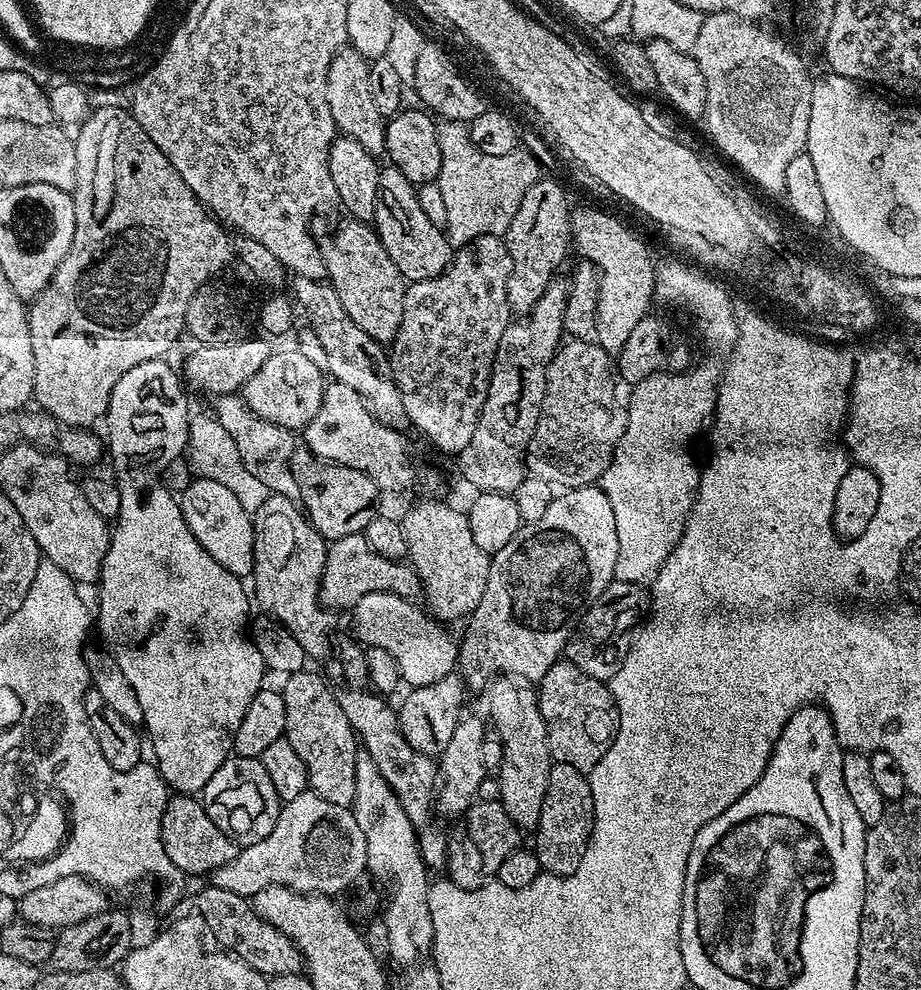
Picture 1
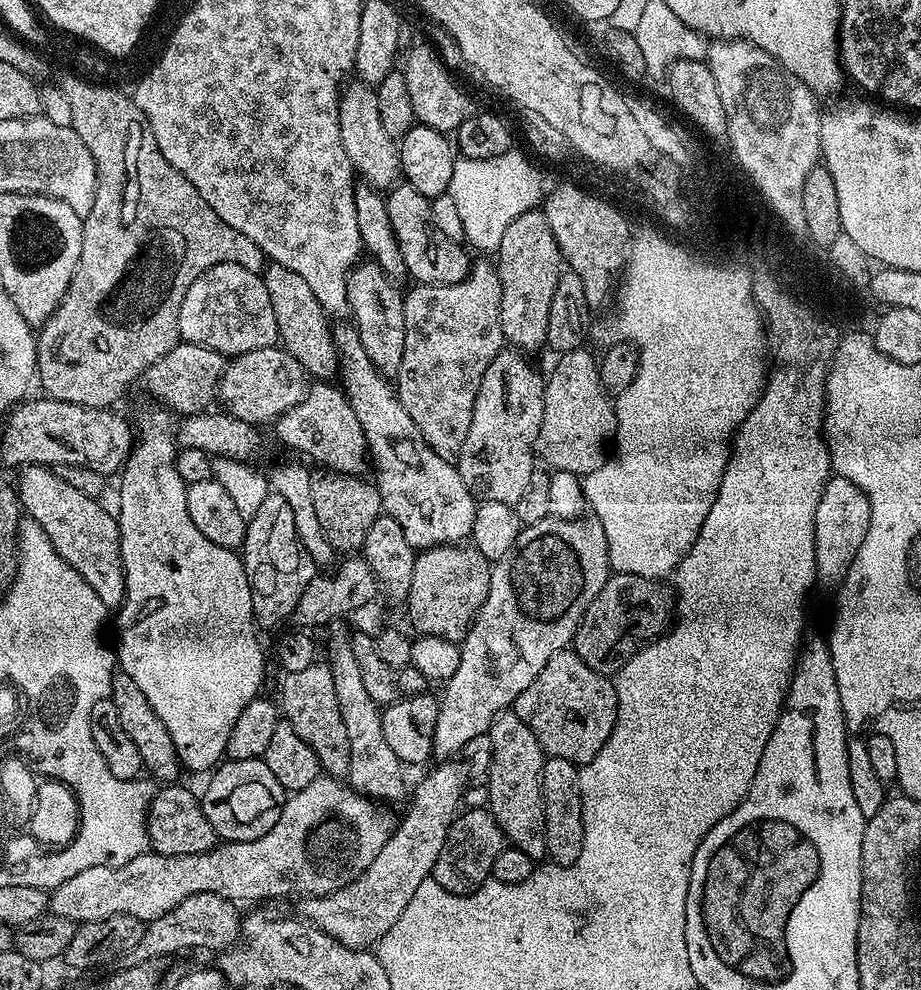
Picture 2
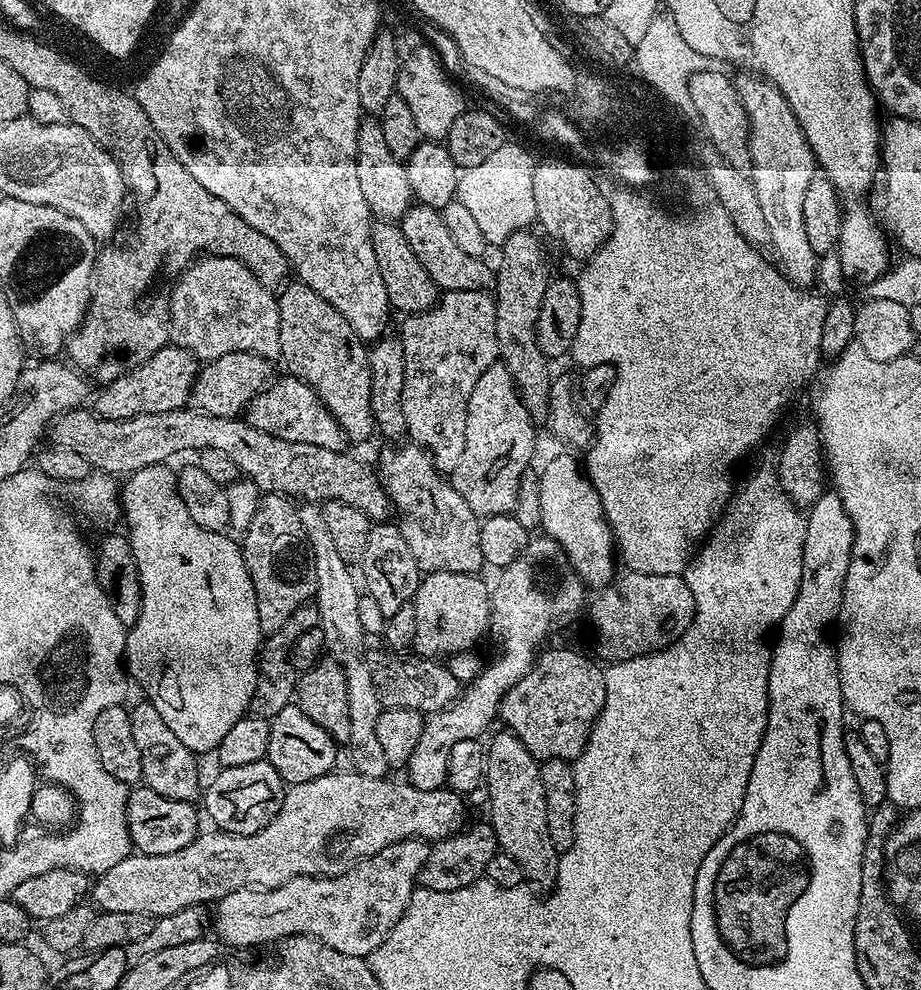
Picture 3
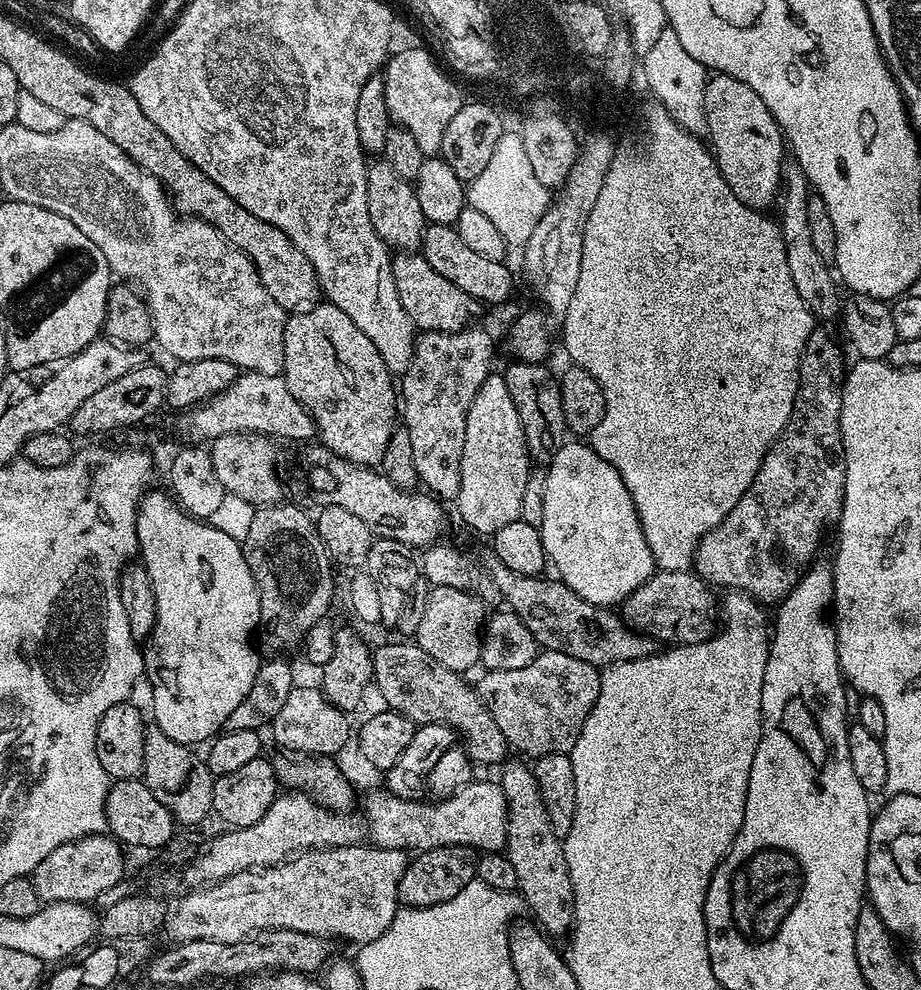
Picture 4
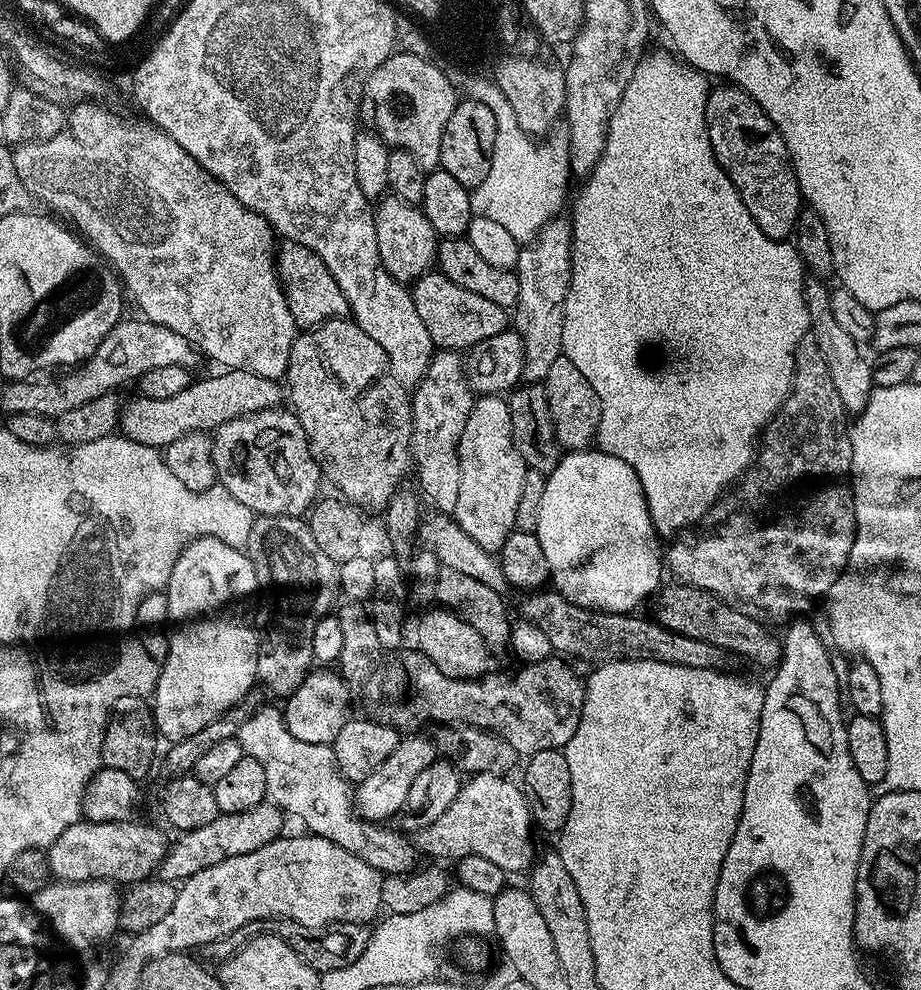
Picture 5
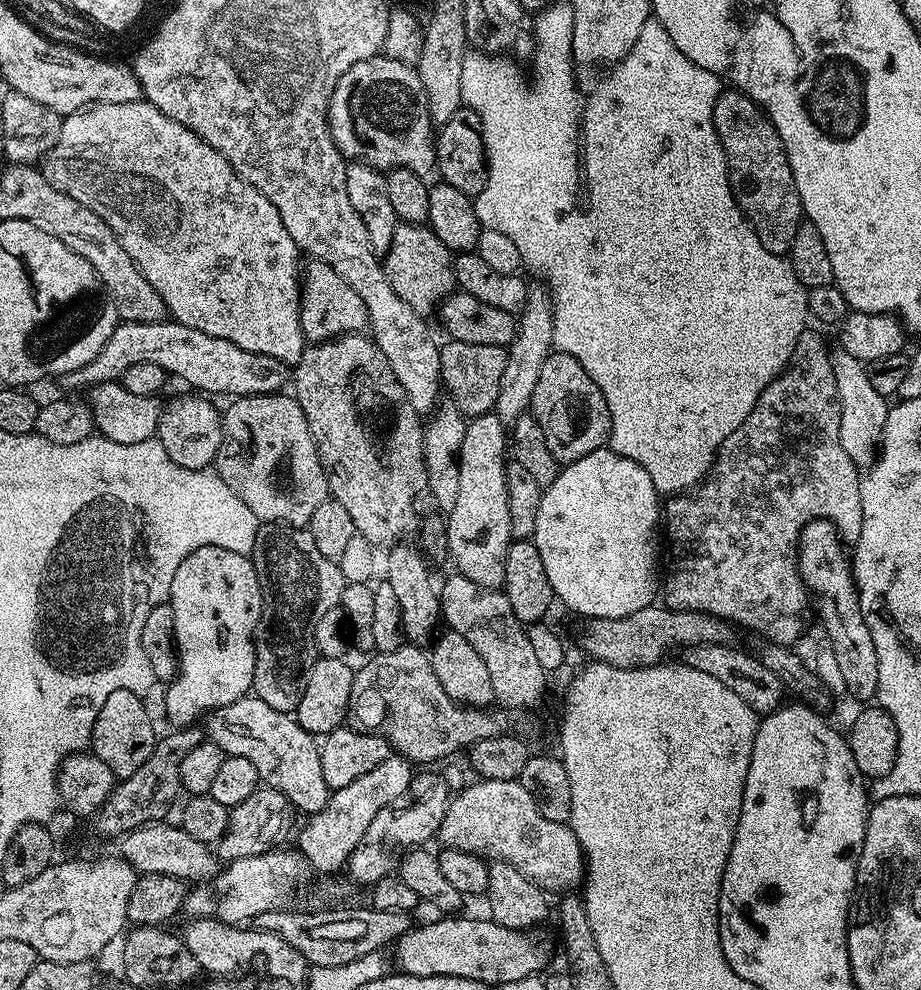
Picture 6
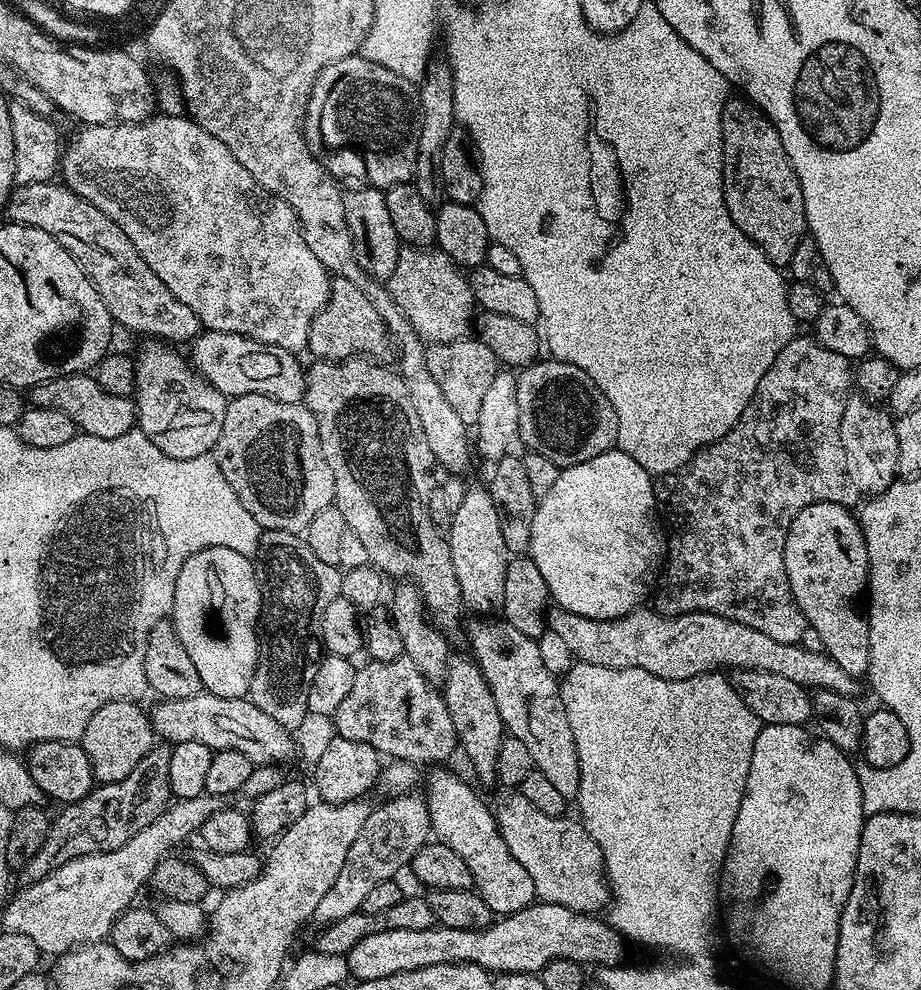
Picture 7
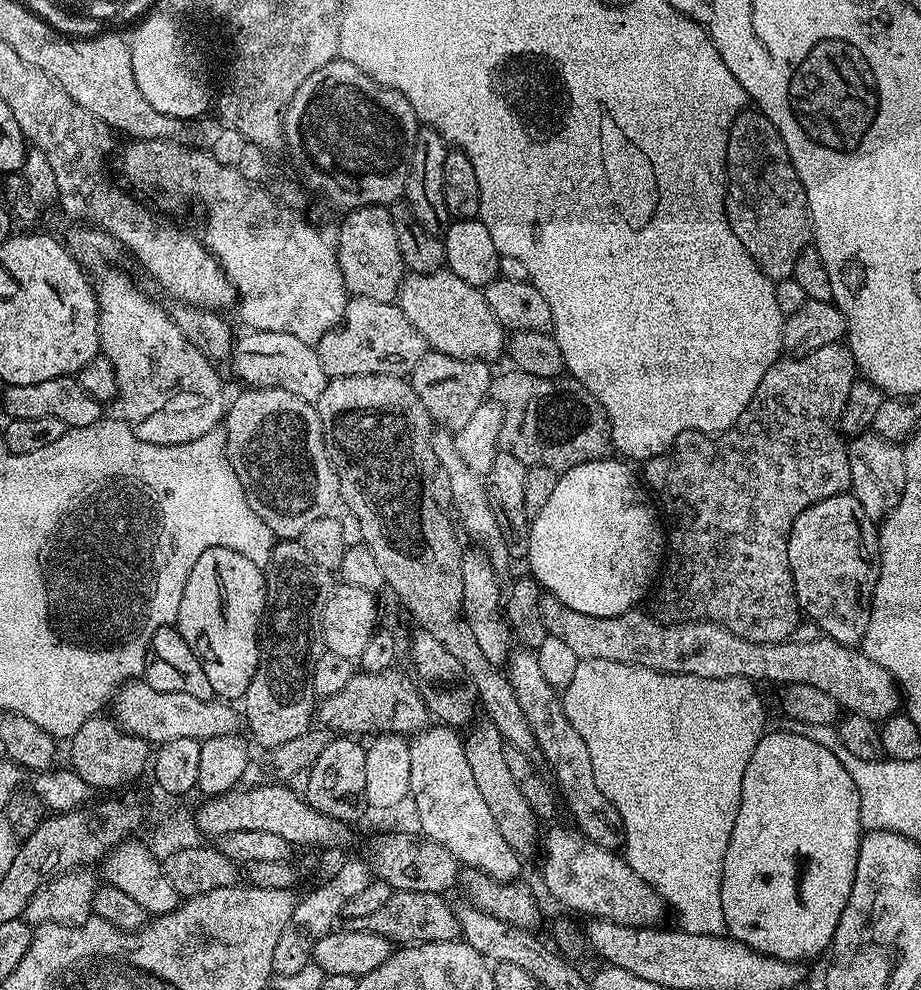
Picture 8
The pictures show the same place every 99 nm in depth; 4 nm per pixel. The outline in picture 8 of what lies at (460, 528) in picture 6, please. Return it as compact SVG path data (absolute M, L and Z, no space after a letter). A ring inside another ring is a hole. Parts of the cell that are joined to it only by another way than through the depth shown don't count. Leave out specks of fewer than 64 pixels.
M472 546L469 549L464 552L464 557L462 558L462 606L464 607L464 620L470 626L470 634L474 634L474 638L478 642L478 650L482 650L486 662L504 666L507 665L510 655L508 643L513 643L514 637L512 629L508 627L506 613L502 607L501 577L496 569L492 567L492 561L488 559L487 555L479 547Z

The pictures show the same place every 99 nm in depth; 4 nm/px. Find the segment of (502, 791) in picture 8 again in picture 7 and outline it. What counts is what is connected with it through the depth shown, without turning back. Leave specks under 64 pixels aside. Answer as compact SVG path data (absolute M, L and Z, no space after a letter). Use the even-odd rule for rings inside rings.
M453 659L449 663L448 672L442 681L442 695L454 722L459 747L462 752L464 748L477 778L484 784L495 785L498 750L504 741L506 729L502 714L498 714L498 702L494 702L494 694L490 694L490 686L475 659Z

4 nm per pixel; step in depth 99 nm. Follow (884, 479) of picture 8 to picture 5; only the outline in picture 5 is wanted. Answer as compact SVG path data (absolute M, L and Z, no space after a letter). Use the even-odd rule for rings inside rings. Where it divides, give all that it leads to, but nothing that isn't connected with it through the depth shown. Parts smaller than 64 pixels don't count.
M808 278L804 282L810 336L816 341L818 350L822 350L822 358L826 358L826 370L830 370L830 379L834 381L834 390L838 390L842 398L845 413L859 414L866 406L868 395L874 387L873 365L860 353L861 345L854 338L850 338L846 329L834 319L834 314L830 311L830 288L824 284L827 283L820 278Z

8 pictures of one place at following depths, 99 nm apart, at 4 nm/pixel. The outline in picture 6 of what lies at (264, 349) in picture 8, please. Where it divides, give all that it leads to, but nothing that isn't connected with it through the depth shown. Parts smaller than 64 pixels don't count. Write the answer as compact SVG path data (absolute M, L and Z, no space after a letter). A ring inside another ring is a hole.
M165 318L158 322L130 322L129 320L117 323L114 334L98 350L98 358L86 362L76 372L69 372L66 377L66 383L72 388L81 388L87 390L93 384L110 382L111 380L119 381L134 362L154 362L154 366L162 366L162 370L167 372L169 377L185 380L189 384L189 389L195 390L200 394L212 394L208 392L229 392L229 397L239 398L242 396L267 396L276 394L281 391L280 388L284 383L289 383L290 368L289 365L283 364L278 358L270 358L264 354L254 354L234 346L234 342L226 342L226 338L214 338L210 334L202 334L194 326L177 324L171 318Z

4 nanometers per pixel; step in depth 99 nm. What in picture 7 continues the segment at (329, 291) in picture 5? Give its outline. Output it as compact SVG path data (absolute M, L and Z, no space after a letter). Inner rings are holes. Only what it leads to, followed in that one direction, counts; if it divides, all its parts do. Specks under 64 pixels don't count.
M332 276L332 289L328 295L326 306L318 310L314 322L310 322L308 335L309 353L316 355L317 361L322 360L350 360L360 358L380 358L387 348L390 348L388 328L384 325L382 314L374 308L374 302L350 278Z

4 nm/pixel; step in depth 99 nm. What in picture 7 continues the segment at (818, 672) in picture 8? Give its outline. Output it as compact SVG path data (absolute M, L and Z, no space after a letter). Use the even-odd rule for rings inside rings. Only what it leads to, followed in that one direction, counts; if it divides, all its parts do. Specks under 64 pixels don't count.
M648 606L635 608L615 620L595 620L582 612L571 612L565 608L549 607L546 621L547 631L558 634L570 646L573 657L577 661L594 666L610 666L611 668L641 668L663 680L681 680L703 676L705 672L717 670L766 670L770 674L782 674L782 678L790 678L790 682L798 682L809 690L829 688L838 694L850 697L857 695L861 681L855 676L846 674L838 662L831 660L823 651L815 647L804 648L803 643L787 644L778 642L762 634L762 630L754 630L742 622L734 622L730 618L722 618L709 612L687 612L681 616L664 616Z

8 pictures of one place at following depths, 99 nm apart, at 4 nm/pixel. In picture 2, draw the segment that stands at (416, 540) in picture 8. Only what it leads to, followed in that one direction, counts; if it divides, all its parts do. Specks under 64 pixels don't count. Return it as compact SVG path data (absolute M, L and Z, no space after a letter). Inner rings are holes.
M269 263L262 275L266 294L270 294L270 306L274 306L274 318L278 322L278 330L280 331L279 343L302 365L309 377L320 382L331 381L340 368L340 355L337 354L334 346L330 317L318 302L318 298L314 298L314 290L310 290L310 285L299 274L294 274L294 270L286 270L286 266L281 264Z

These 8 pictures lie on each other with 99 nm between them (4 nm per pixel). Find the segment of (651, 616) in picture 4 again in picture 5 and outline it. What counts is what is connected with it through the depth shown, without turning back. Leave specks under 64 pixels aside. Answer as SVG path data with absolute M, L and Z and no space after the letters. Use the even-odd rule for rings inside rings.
M672 582L672 585L661 587L655 593L656 623L664 628L674 630L678 634L686 634L686 638L698 638L701 642L710 642L710 646L718 646L723 652L733 657L745 656L753 660L760 668L775 669L784 654L784 646L779 635L776 636L767 624L760 624L754 618L734 610L722 598L718 598L710 590L695 588L689 584Z

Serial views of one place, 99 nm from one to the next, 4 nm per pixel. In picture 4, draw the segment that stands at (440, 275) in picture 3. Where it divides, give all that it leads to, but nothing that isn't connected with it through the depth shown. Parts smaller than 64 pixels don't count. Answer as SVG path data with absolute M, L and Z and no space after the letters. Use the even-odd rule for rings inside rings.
M428 224L424 230L424 237L420 243L419 251L458 290L466 290L470 298L479 300L481 305L504 304L512 296L512 272L507 268L504 260L486 258L477 254L462 238L458 238L455 227L451 224Z

